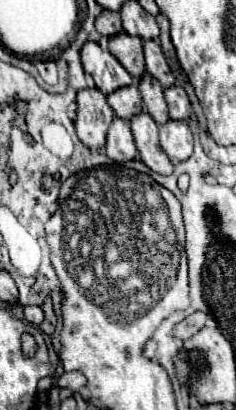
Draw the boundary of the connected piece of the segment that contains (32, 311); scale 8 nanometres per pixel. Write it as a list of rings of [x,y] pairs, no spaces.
[[[33,305],[33,307],[23,307],[23,311],[25,311],[25,319],[27,319],[29,323],[33,323],[33,325],[41,325],[43,319],[45,319],[41,307],[35,307],[35,305]]]

